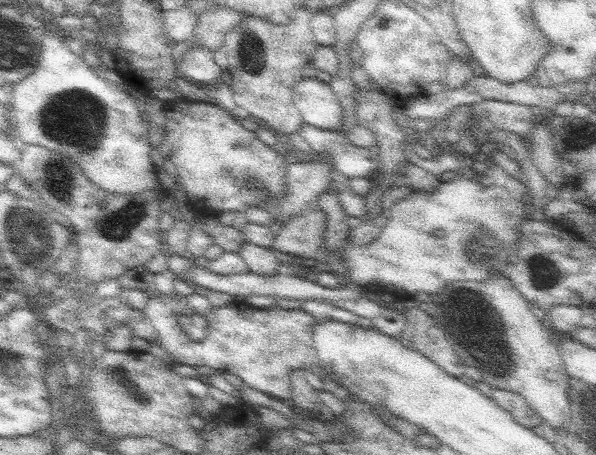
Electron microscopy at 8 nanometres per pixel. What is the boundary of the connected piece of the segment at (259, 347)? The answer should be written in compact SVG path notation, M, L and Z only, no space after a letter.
M154 294L142 308L142 316L152 322L152 328L156 330L160 338L162 350L172 356L178 364L188 366L208 366L214 368L234 382L244 382L254 390L260 390L276 400L282 400L290 404L292 398L292 384L290 376L292 370L304 370L312 372L320 380L326 376L318 354L314 350L312 342L312 330L318 322L304 312L298 310L282 310L278 306L270 308L252 308L244 302L230 302L222 308L212 308L206 314L208 330L206 338L202 342L192 342L180 328L178 318L190 316L192 310L188 308L188 298L180 294Z

